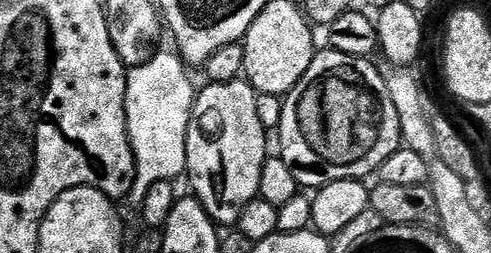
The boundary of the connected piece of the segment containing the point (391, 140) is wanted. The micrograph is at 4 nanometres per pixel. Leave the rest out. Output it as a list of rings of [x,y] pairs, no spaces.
[[[330,49],[316,50],[309,69],[305,69],[305,77],[301,77],[301,81],[297,81],[295,88],[283,99],[283,112],[281,113],[281,121],[277,128],[277,134],[279,134],[278,154],[285,161],[285,165],[289,165],[289,169],[293,169],[293,177],[297,177],[300,188],[311,189],[307,187],[313,187],[312,189],[320,189],[329,185],[331,182],[345,181],[346,179],[366,180],[366,175],[374,176],[381,164],[395,151],[399,150],[401,136],[399,134],[397,109],[389,97],[389,89],[383,80],[384,72],[382,70],[378,71],[371,62],[372,60],[370,58],[346,55],[340,51],[332,51]]]

